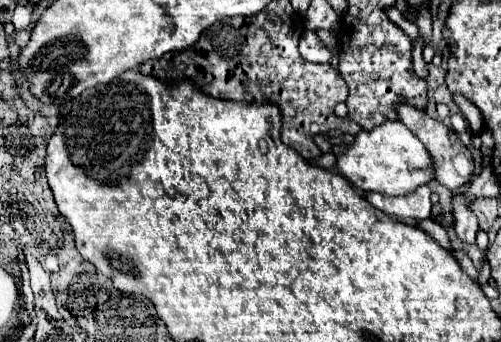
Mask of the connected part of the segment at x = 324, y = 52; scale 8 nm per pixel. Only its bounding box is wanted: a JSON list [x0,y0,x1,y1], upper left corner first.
[300,30,334,64]

